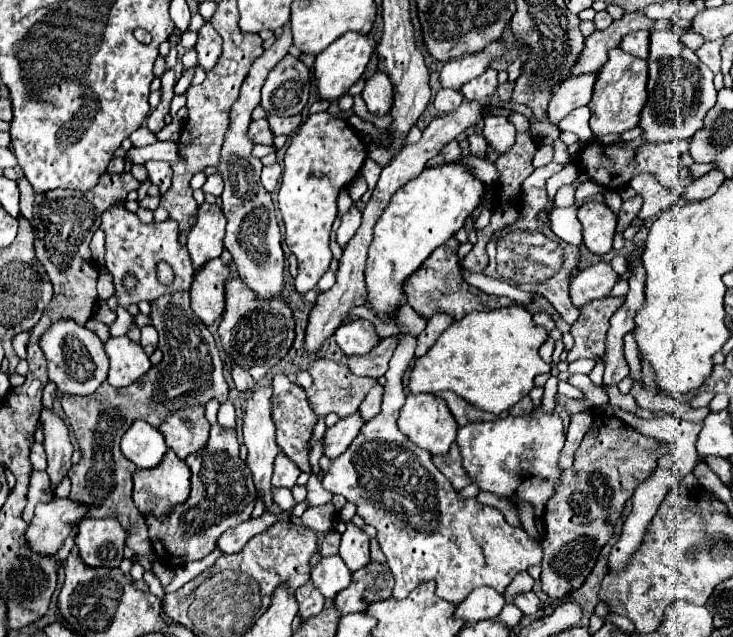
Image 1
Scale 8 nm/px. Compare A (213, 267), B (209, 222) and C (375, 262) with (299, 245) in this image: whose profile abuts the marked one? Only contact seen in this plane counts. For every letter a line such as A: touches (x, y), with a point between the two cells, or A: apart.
A: apart
B: apart
C: apart

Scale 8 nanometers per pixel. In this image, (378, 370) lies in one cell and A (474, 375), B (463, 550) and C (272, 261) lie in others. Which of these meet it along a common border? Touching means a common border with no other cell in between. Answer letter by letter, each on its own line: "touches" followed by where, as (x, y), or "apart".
A: apart
B: touches (392, 355)
C: apart

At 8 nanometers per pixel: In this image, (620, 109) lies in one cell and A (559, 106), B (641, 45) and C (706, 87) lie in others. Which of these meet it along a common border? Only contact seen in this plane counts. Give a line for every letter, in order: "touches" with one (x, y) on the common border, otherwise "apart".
A: touches (592, 89)
B: touches (631, 54)
C: touches (646, 90)

